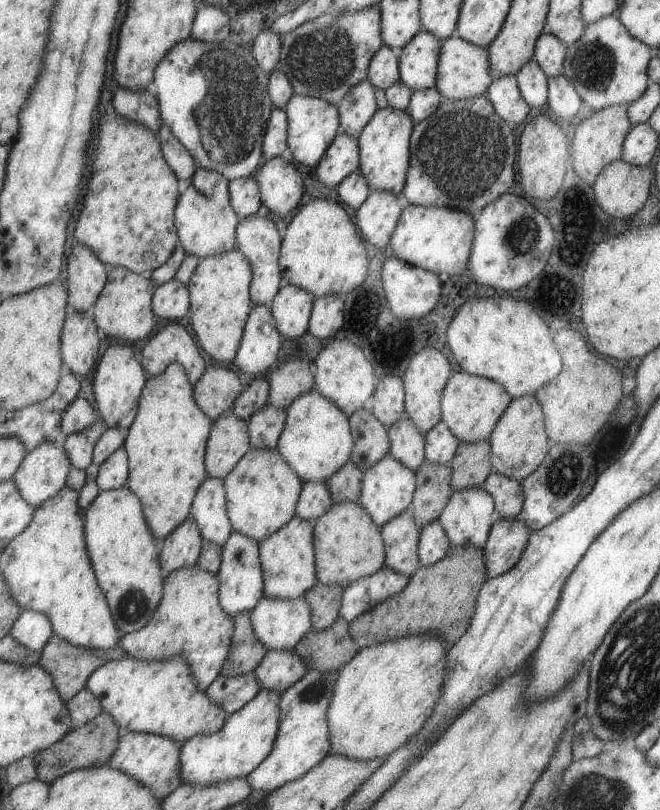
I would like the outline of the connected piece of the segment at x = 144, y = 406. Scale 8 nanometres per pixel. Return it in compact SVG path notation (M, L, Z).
M170 364L160 376L148 378L141 392L136 419L123 445L130 470L127 487L142 502L146 523L155 538L166 538L191 517L196 492L208 478L205 452L213 422L198 408L193 395L193 385L180 364Z

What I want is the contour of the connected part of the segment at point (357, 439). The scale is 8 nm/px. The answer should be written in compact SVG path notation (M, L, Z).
M369 407L350 415L349 424L354 440L351 462L364 472L390 453L388 428L374 417Z

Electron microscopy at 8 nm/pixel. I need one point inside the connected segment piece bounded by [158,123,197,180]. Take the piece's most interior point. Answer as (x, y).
(178, 159)

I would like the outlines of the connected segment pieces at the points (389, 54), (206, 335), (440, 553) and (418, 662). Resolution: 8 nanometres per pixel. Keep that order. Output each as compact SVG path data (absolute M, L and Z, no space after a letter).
M383 45L368 68L368 80L374 88L385 91L392 84L400 81L400 62L398 60L398 51Z
M237 247L226 254L199 260L190 278L187 286L190 300L188 317L192 320L192 329L202 350L214 361L230 362L229 364L235 362L244 328L253 308L250 300L251 281L252 268Z
M438 520L421 528L419 540L419 558L421 565L433 566L450 552L450 540Z
M418 634L400 640L385 641L359 650L342 668L334 684L334 694L326 712L330 730L330 755L348 756L352 760L383 760L410 742L414 734L434 712L446 678L446 656L451 646L440 636Z

